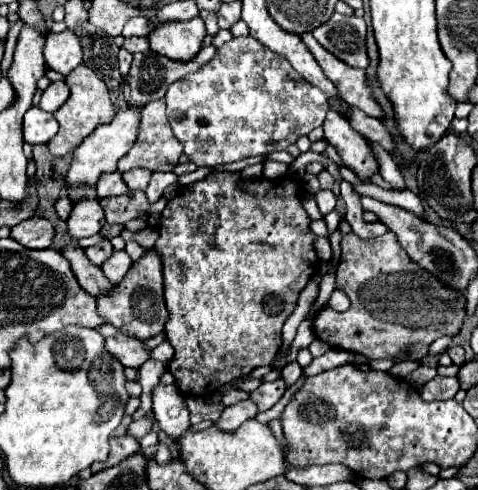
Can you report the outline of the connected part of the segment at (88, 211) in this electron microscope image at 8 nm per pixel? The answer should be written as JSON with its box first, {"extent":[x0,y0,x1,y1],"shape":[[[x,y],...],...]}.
{"extent":[66,200,104,240],"shape":[[[82,200],[72,206],[72,212],[66,220],[68,234],[74,240],[80,240],[84,236],[94,236],[104,226],[104,212],[98,200]]]}

